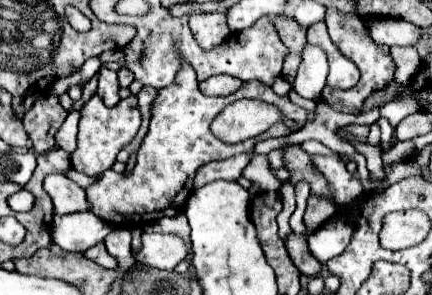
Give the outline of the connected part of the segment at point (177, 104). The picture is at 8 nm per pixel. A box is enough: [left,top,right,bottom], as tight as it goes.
[85,65,307,229]

